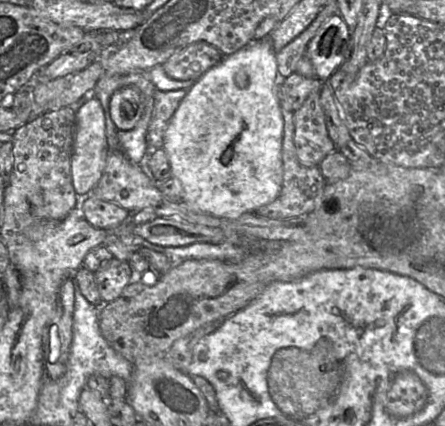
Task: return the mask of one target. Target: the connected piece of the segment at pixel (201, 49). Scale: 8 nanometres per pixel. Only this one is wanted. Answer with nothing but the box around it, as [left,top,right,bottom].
[163,41,223,81]

